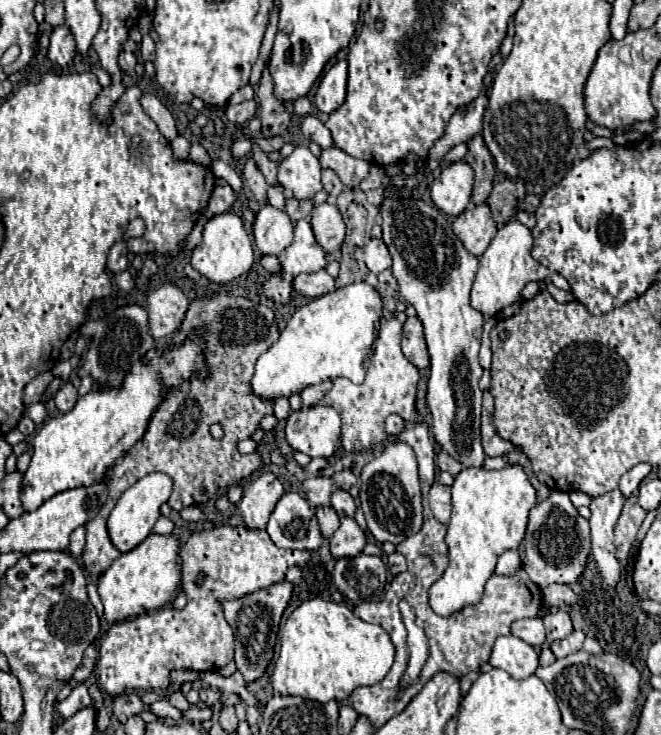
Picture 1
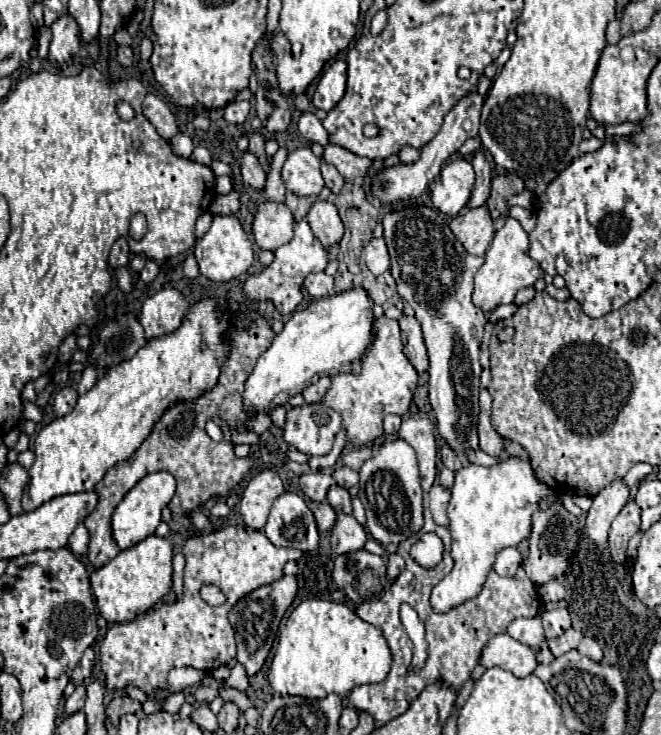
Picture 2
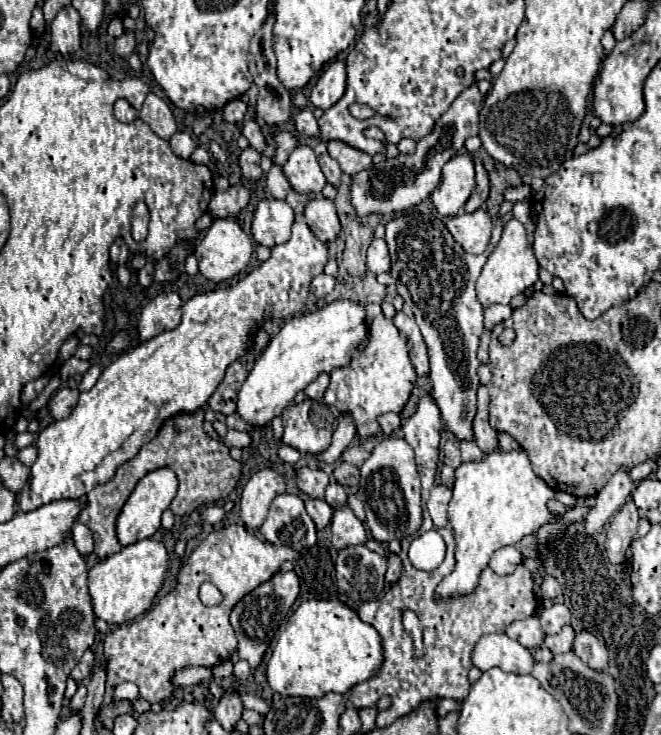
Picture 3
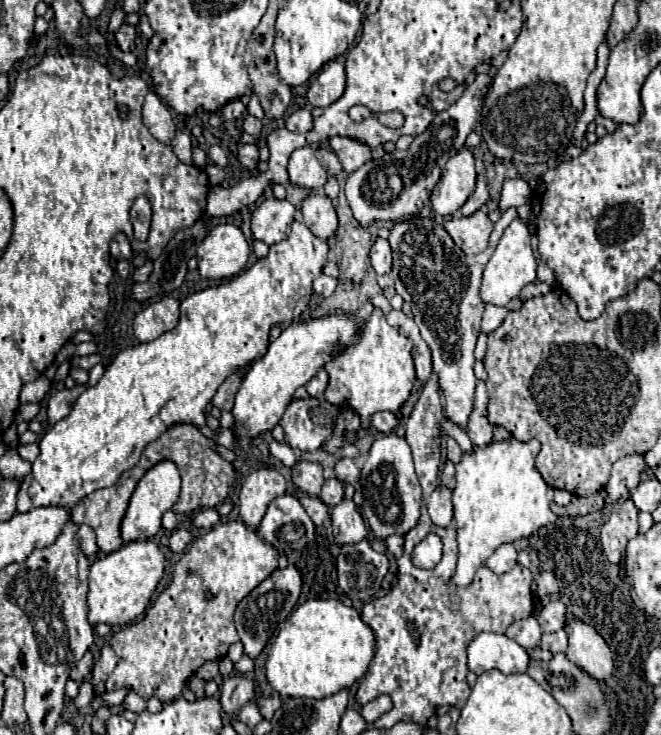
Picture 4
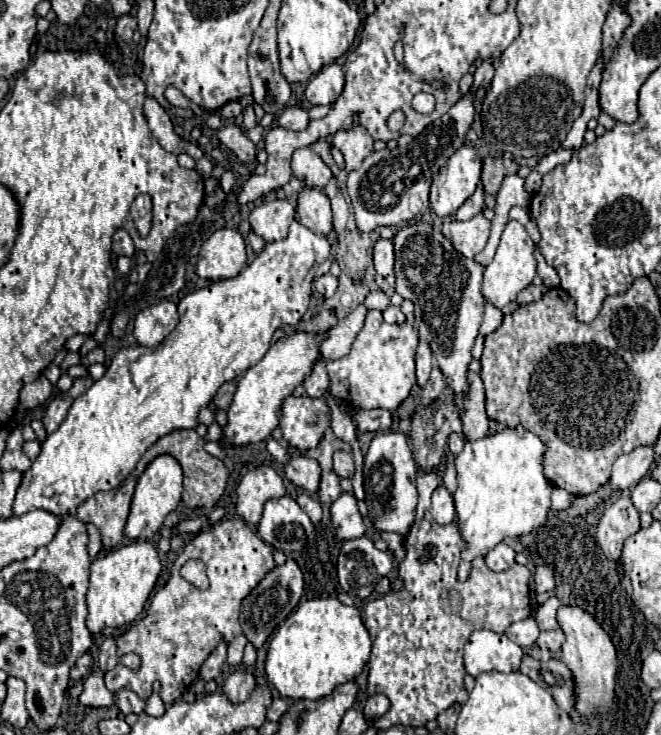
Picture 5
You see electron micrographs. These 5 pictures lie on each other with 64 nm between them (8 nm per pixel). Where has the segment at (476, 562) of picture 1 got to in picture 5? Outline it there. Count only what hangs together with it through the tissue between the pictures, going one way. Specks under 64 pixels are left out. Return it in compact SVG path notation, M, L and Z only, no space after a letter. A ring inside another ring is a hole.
M522 426L514 430L506 428L498 434L464 444L464 450L456 456L458 490L454 492L456 524L464 540L458 580L470 576L474 558L486 556L502 540L530 534L538 526L546 524L552 484L544 478L544 452L544 442Z

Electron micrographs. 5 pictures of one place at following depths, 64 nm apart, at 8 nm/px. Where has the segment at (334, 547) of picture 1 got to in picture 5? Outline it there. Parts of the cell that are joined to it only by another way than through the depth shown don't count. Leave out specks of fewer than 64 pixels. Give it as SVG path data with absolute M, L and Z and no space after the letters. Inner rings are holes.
M342 492L340 498L332 504L330 512L332 512L332 524L336 526L336 536L340 540L354 540L364 536L366 526L358 512L356 498L352 494Z

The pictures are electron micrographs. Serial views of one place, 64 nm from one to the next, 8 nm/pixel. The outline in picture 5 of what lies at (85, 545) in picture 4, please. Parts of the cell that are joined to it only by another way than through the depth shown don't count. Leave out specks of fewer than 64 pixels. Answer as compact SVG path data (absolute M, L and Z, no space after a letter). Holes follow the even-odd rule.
M86 524L86 530L88 530L88 554L94 560L100 554L100 550L102 550L100 534L98 534L98 530L96 530L94 524Z

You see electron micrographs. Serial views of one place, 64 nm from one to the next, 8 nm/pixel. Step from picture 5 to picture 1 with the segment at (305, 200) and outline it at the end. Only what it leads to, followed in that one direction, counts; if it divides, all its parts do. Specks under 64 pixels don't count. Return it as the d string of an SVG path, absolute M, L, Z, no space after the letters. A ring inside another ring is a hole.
M322 202L312 210L312 230L324 252L340 250L346 236L342 214L330 202Z

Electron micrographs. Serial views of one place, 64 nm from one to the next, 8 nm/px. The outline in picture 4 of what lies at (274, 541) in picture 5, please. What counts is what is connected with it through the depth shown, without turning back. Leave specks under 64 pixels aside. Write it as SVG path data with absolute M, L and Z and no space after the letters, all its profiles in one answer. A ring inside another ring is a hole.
M284 494L270 502L258 534L278 550L302 550L314 540L314 524L298 498Z

